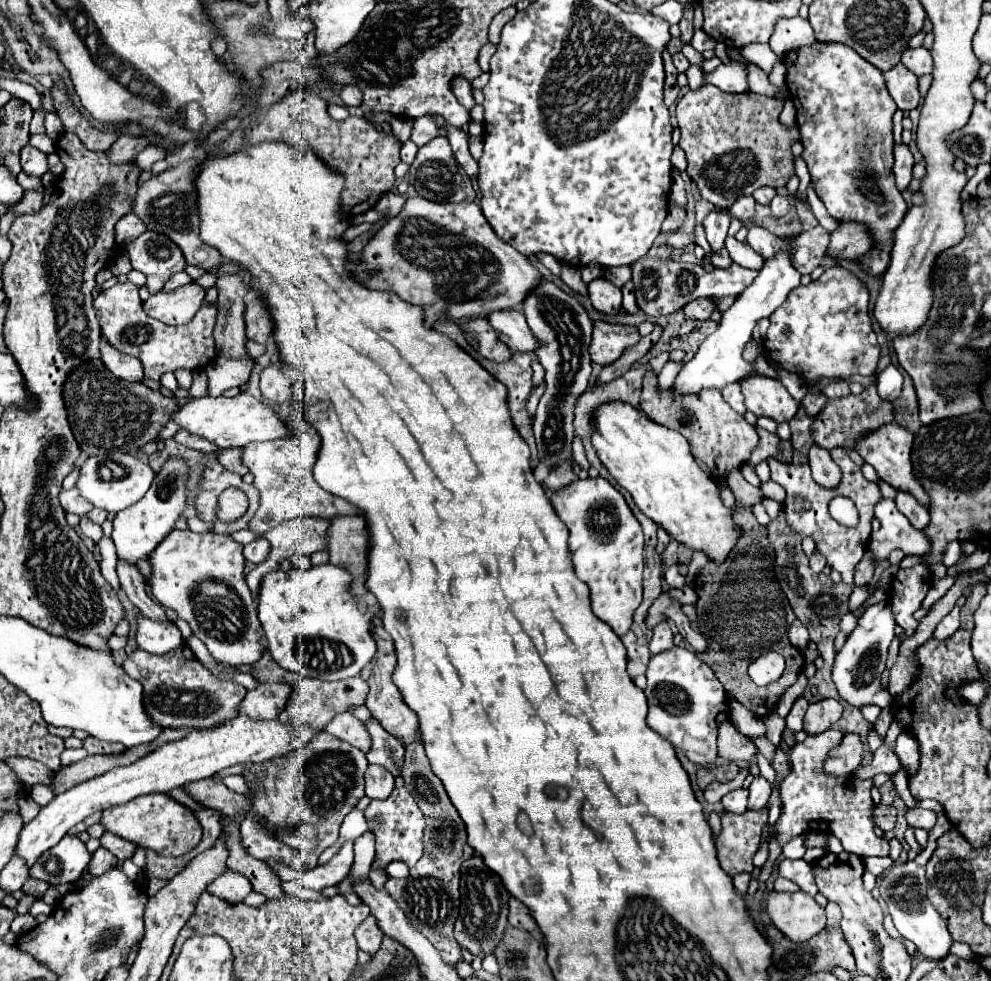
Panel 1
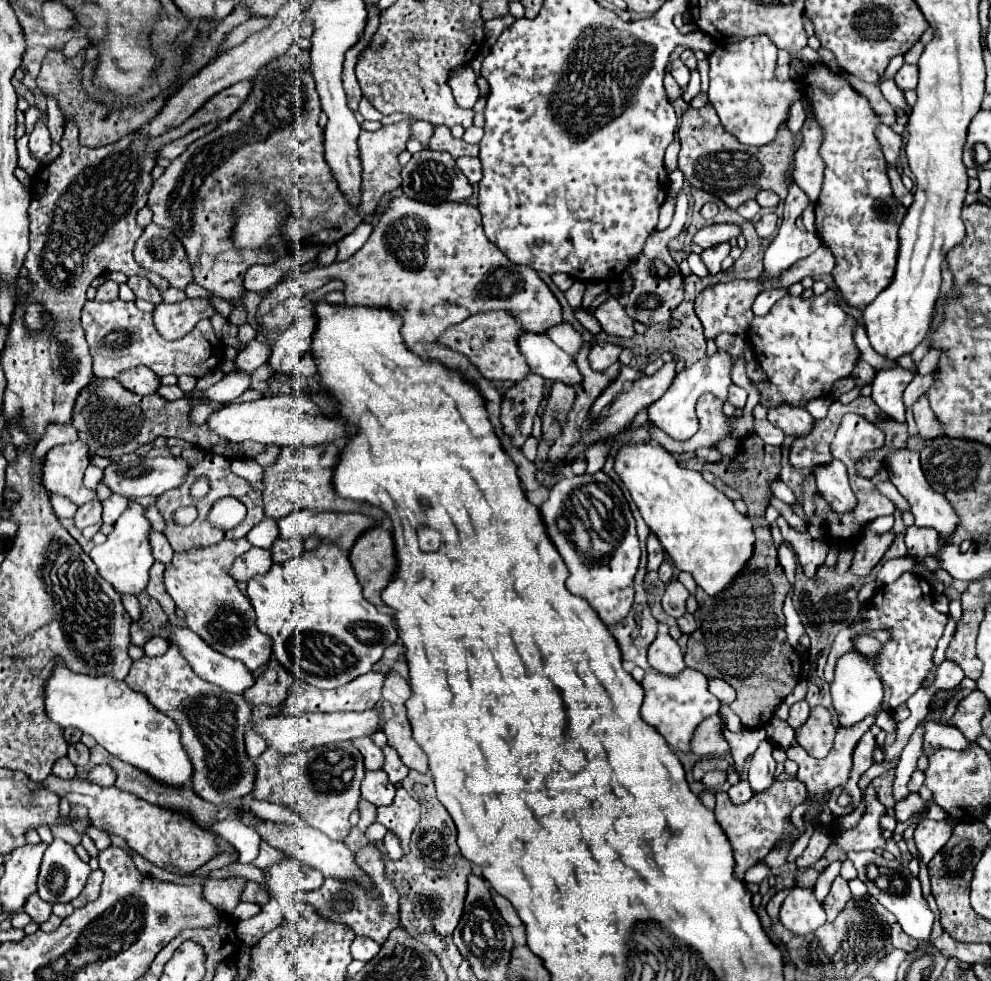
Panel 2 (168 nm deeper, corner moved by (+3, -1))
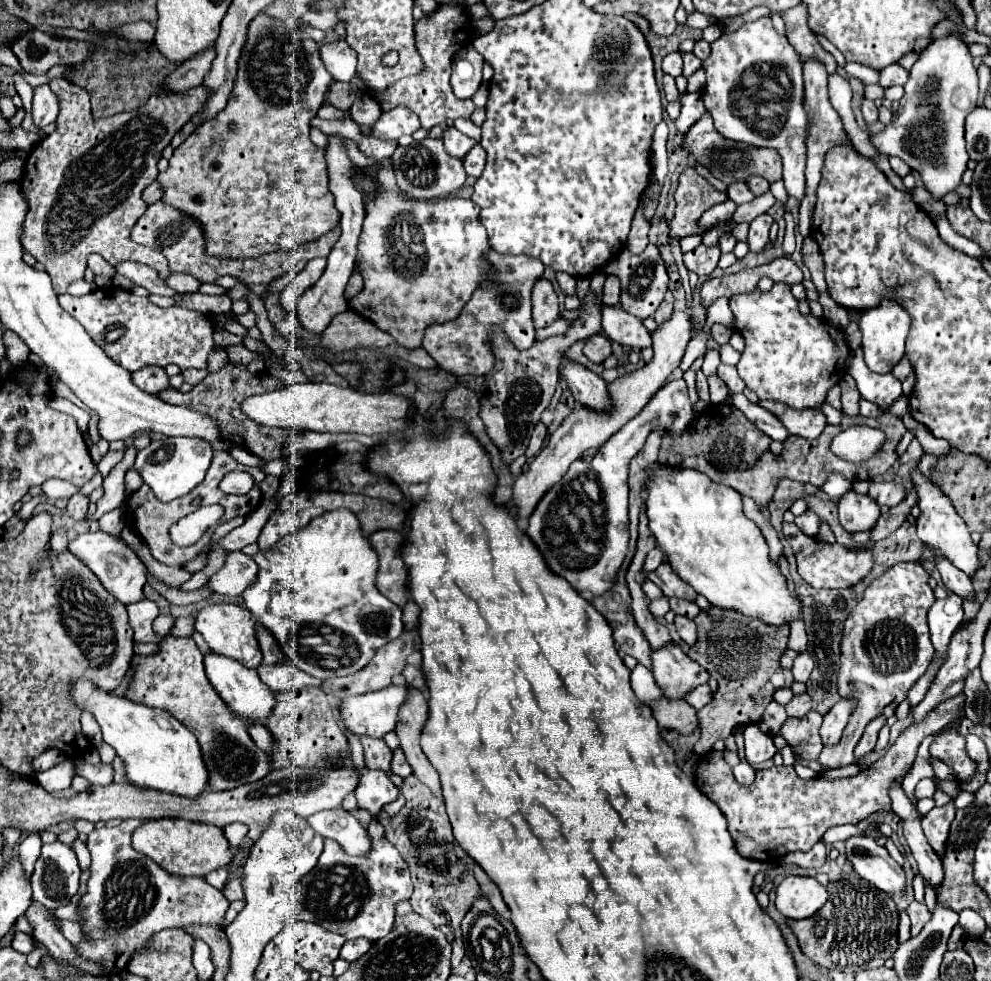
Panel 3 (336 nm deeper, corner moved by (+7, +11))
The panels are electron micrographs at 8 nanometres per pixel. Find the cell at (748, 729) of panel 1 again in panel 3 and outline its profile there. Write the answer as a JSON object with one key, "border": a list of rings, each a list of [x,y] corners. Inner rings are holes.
{"border":[[[750,725],[744,729],[744,741],[746,741],[746,761],[750,765],[764,763],[776,755],[776,747],[772,741],[772,735],[764,733],[758,725]]]}

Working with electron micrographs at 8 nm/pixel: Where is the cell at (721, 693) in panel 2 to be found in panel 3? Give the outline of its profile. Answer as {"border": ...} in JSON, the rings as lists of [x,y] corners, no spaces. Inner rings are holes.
{"border":[[[678,645],[652,653],[654,679],[666,699],[684,699],[686,691],[708,681],[708,671],[694,663]]]}

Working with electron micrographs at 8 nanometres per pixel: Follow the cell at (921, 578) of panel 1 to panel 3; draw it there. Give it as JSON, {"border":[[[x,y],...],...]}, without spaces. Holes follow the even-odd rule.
{"border":[[[898,563],[890,567],[880,579],[872,581],[864,599],[848,615],[842,633],[842,665],[838,671],[838,693],[854,699],[856,707],[850,715],[846,731],[836,747],[824,747],[820,763],[828,767],[844,767],[854,761],[854,747],[858,745],[864,727],[884,715],[894,715],[900,701],[906,699],[910,687],[928,669],[934,647],[926,627],[926,611],[934,603],[934,593],[928,587],[928,573],[920,563]]]}

